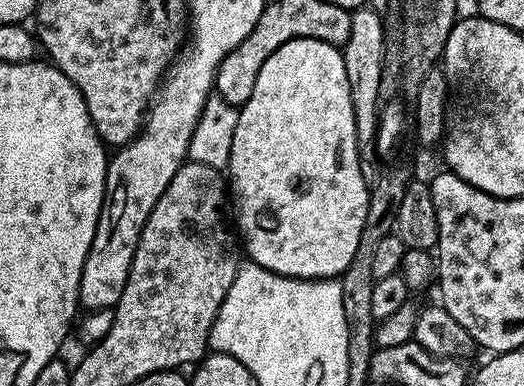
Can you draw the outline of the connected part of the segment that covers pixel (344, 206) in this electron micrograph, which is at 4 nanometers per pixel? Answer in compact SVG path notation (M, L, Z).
M296 38L283 44L283 48L271 52L271 56L267 56L267 64L263 64L263 68L259 68L259 76L255 76L255 88L251 88L251 96L247 104L243 104L237 111L235 140L231 140L231 160L227 167L227 182L231 187L232 205L233 202L237 205L235 226L243 239L244 253L246 250L249 253L248 257L255 264L288 278L340 279L355 257L355 248L359 248L359 236L363 236L363 224L367 220L371 186L363 180L363 172L359 168L355 112L351 104L351 84L347 84L345 55L338 47L327 44L323 40Z

